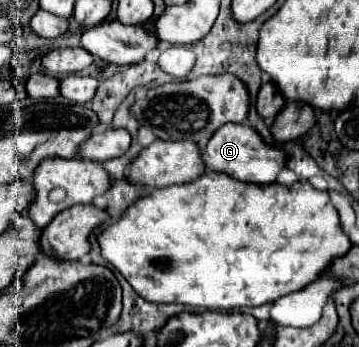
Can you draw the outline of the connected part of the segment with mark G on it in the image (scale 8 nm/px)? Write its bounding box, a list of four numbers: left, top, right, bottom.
[201,124,285,184]

